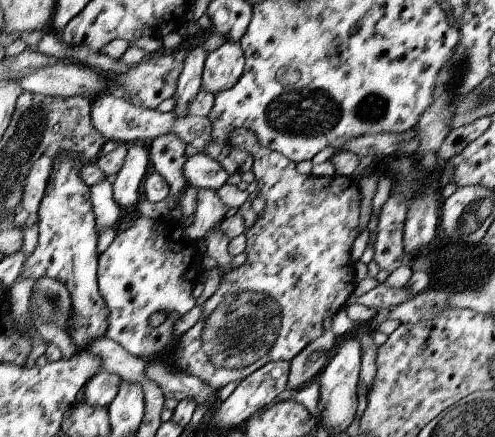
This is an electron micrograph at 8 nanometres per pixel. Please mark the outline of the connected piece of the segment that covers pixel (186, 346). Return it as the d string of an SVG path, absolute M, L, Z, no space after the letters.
M246 128L234 130L228 140L232 146L236 146L239 150L247 151L254 160L252 171L255 174L255 178L261 181L260 185L262 187L259 195L265 199L265 209L258 215L255 225L245 231L244 235L246 236L247 243L249 243L247 252L244 252L238 265L231 272L222 274L223 279L221 285L219 285L219 289L203 304L200 321L179 338L176 347L164 357L165 361L174 368L196 376L215 391L220 391L229 382L246 379L267 363L280 360L291 362L311 341L314 341L317 337L325 333L323 327L325 318L333 318L340 309L345 308L346 301L355 293L357 285L356 270L354 269L355 263L351 261L351 249L355 239L360 235L357 226L359 225L360 202L362 201L359 185L353 181L352 177L335 174L332 177L317 178L313 175L299 174L296 171L296 164L293 161L290 161L281 153L261 146L256 139L255 133L252 133Z

